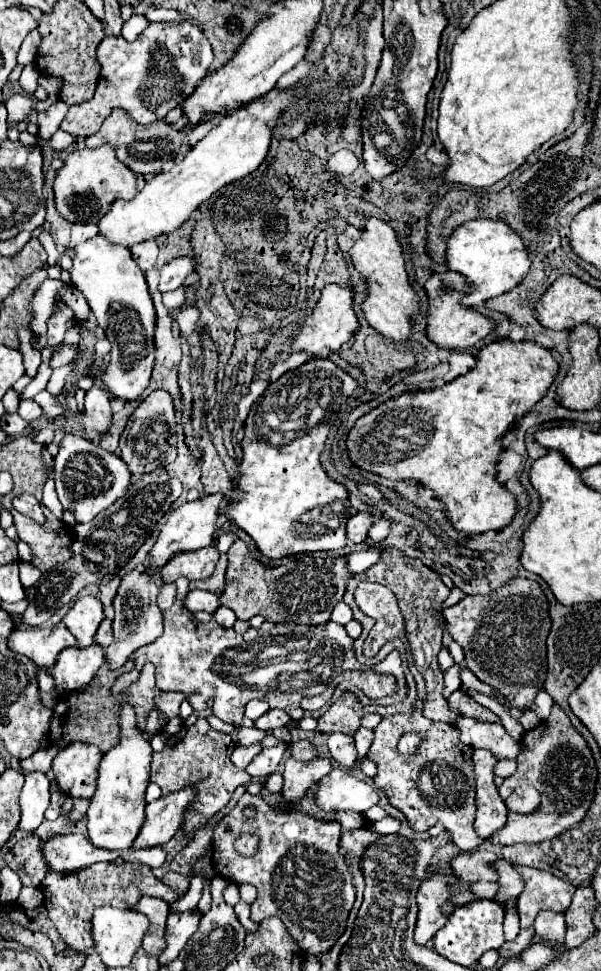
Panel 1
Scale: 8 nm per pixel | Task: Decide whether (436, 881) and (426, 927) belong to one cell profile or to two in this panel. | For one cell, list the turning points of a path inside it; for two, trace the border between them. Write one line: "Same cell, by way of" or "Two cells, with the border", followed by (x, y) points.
Same cell, by way of (425, 926)

